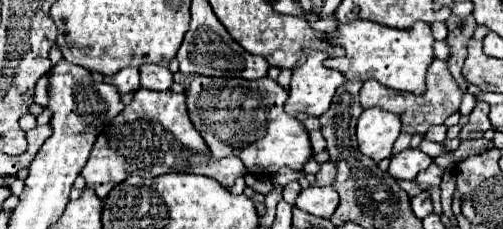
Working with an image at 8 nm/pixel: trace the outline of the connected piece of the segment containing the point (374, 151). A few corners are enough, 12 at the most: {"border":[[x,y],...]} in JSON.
{"border":[[365,109],[357,123],[359,151],[375,163],[391,157],[399,117]]}

